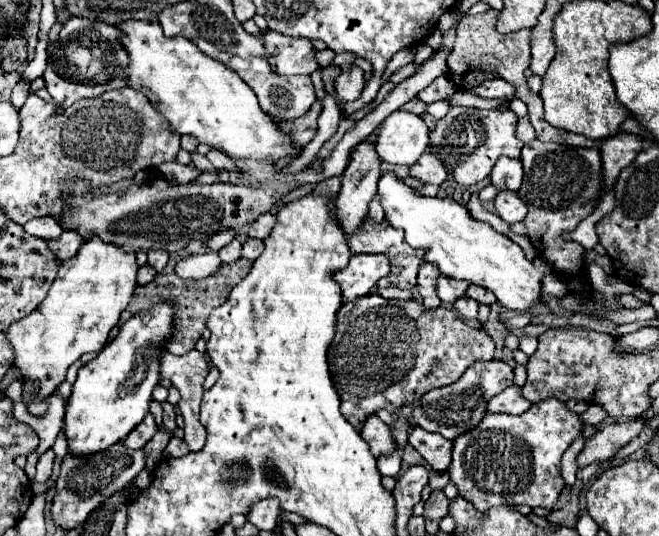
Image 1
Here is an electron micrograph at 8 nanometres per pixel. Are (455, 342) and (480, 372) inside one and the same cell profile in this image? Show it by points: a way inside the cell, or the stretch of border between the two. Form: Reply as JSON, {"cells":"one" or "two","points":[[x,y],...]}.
{"cells":"two","points":[[423,395],[430,390],[453,384],[464,375],[464,372],[472,364],[479,361],[493,360]]}

